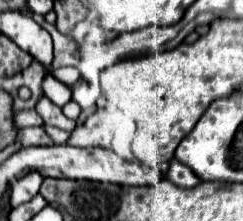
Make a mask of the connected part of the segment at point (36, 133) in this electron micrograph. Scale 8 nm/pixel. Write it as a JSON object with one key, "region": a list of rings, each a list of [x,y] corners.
{"region":[[[20,128],[18,140],[22,146],[48,146],[52,140],[44,134],[42,128]]]}

